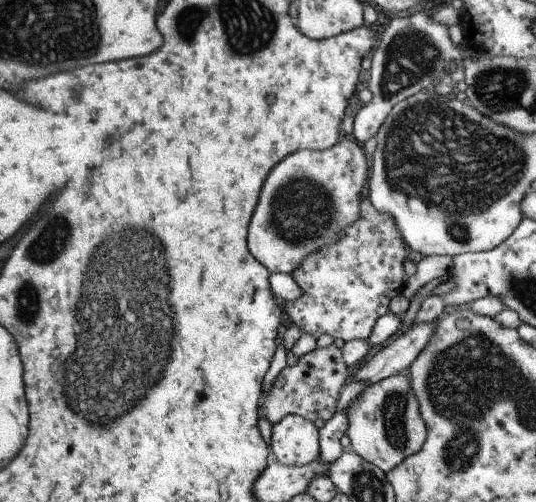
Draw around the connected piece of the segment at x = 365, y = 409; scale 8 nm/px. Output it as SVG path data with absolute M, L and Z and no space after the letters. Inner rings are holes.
M406 372L386 377L363 389L346 409L346 421L348 422L346 434L354 452L379 466L384 472L389 472L411 454L419 452L427 437L427 426L420 414L420 403L413 389L412 379Z

